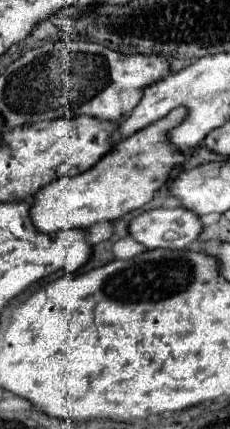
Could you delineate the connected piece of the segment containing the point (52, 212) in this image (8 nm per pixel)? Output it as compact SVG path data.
M186 108L172 110L166 118L124 138L112 152L108 152L108 156L104 156L90 170L72 178L60 178L50 186L42 188L34 196L34 204L30 210L34 226L40 232L48 234L64 228L86 230L96 222L118 220L124 214L148 204L154 192L158 192L166 184L172 168L184 164L188 158L184 150L172 146L168 138L170 130L176 128L186 118L186 114Z

